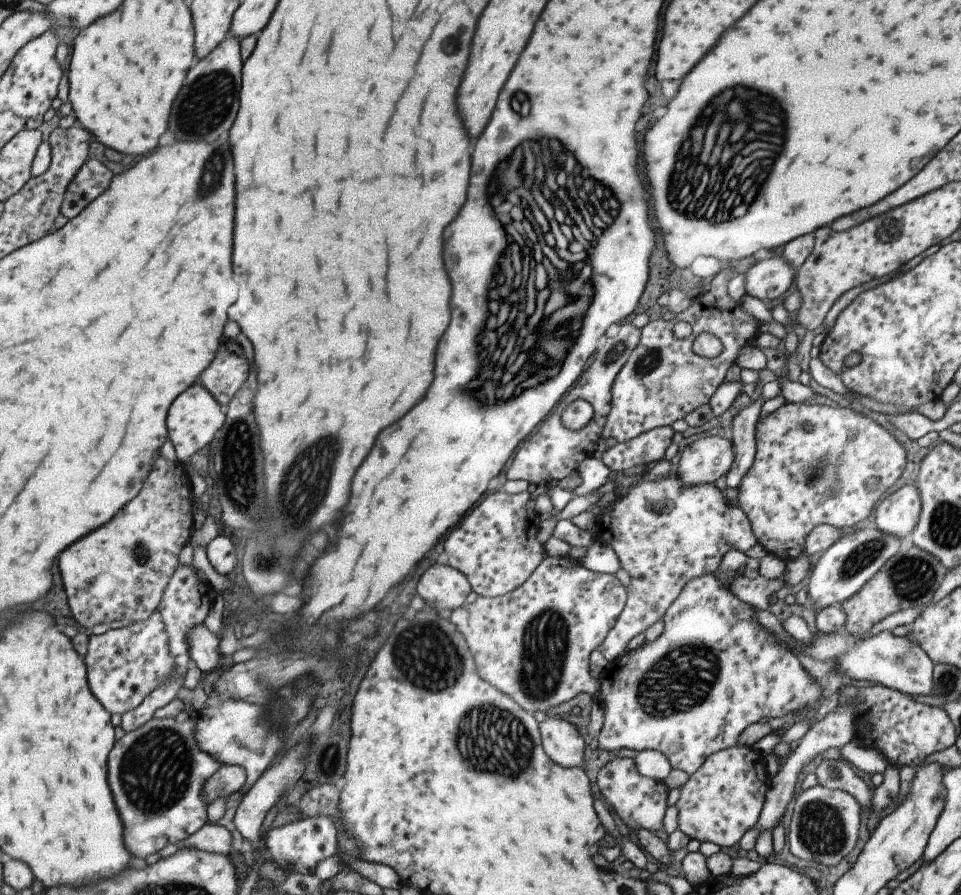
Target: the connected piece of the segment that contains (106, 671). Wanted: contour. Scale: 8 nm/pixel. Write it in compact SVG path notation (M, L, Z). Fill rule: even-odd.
M159 609L142 621L109 629L102 635L88 638L83 656L86 679L91 694L111 714L132 711L151 691L170 680L174 672L174 658L168 647L168 636Z

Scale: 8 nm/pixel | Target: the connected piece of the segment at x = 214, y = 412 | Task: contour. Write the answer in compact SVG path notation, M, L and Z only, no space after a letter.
M198 382L189 386L185 392L181 392L171 402L165 418L168 437L174 446L175 461L187 463L189 457L205 444L212 445L215 432L221 428L223 421L224 414L221 414L220 404Z

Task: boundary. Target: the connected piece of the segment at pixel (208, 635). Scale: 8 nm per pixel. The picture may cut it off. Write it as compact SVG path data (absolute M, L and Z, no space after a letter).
M203 623L191 627L186 636L188 655L203 674L211 672L220 665L218 637L211 633Z

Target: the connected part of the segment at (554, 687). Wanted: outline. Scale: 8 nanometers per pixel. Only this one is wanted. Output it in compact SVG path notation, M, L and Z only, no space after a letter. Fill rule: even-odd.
M544 555L543 560L533 569L533 572L523 581L515 590L507 594L496 596L495 598L477 597L471 604L463 603L457 607L450 615L449 620L459 629L459 632L464 636L467 646L473 655L473 662L475 662L475 670L479 674L479 678L487 684L491 684L493 688L497 688L499 692L503 692L505 696L509 696L512 702L515 702L521 710L533 714L539 710L546 712L551 707L555 707L563 702L567 702L579 692L591 695L593 698L597 690L599 690L599 683L597 675L592 673L588 668L588 660L590 654L598 648L603 642L607 633L612 630L615 621L618 619L619 613L623 610L626 601L626 592L622 584L616 577L610 574L596 573L587 570L579 560L573 557L560 556L549 557Z

